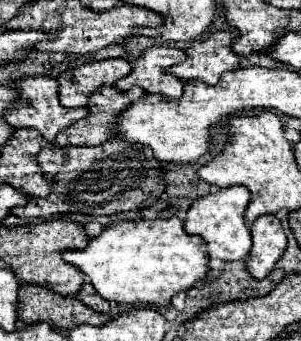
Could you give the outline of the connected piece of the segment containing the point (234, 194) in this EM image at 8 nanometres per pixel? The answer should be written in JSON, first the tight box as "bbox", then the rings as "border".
{"bbox":[185,186,251,260],"border":[[[245,186],[223,188],[217,194],[209,194],[197,202],[187,212],[185,232],[197,234],[207,244],[207,254],[221,260],[243,260],[251,252],[251,232],[245,224],[245,210],[251,202],[251,192]]]}

